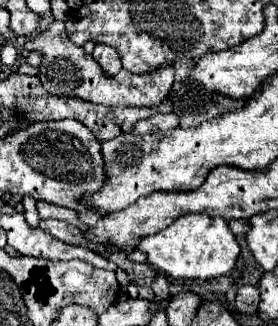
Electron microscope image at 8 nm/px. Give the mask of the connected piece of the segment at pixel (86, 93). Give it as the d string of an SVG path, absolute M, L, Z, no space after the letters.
M54 20L46 30L42 30L36 38L30 38L24 44L24 50L40 52L42 62L38 68L38 78L42 80L42 86L52 96L74 96L80 100L104 104L104 106L158 106L166 96L170 94L170 88L174 84L174 68L158 68L148 74L130 74L126 70L118 72L116 76L108 78L102 74L102 68L98 62L86 54L80 46L72 44L64 32L64 22Z

